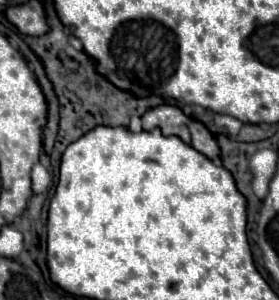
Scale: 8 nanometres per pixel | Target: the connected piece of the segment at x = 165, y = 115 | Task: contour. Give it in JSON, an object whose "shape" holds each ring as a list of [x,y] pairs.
{"shape":[[[160,105],[154,109],[148,109],[142,115],[142,125],[144,131],[150,131],[154,127],[162,129],[164,135],[178,135],[182,141],[190,143],[190,131],[188,131],[188,121],[190,117],[186,117],[178,107],[174,105]]]}

